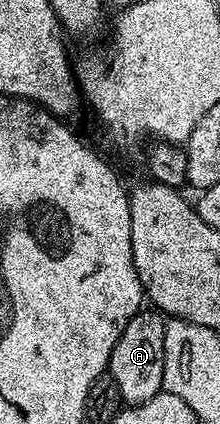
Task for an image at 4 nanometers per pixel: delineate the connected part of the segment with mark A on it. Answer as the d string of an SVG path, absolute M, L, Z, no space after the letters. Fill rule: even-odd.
M142 310L133 315L131 322L119 334L111 358L107 375L119 386L119 394L126 405L136 406L155 398L165 386L165 326L167 320L156 310ZM149 311L149 312L148 312Z

